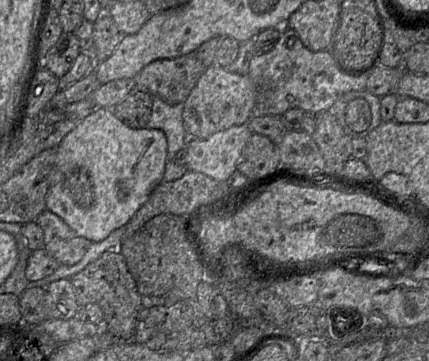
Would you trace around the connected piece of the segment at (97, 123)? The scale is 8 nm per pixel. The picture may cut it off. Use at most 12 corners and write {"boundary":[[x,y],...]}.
{"boundary":[[95,108],[56,147],[46,209],[92,243],[163,181],[167,140]]}

